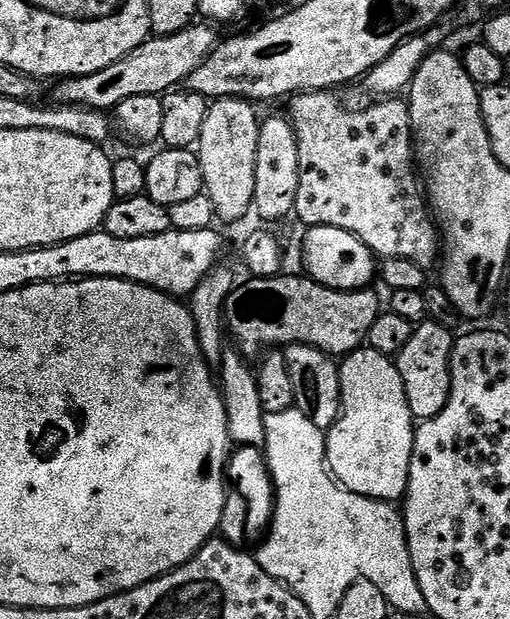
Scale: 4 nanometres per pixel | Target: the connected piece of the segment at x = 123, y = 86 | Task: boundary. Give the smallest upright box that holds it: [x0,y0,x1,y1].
[55,25,218,112]

